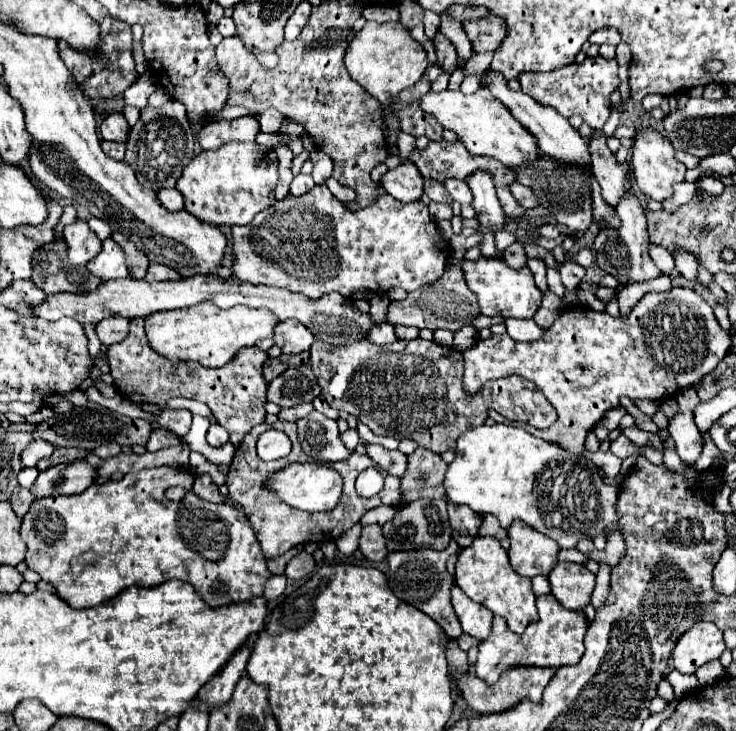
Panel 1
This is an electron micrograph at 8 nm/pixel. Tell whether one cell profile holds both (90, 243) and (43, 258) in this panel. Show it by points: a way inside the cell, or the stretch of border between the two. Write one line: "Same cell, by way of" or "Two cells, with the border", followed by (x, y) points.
Two cells, with the border (77, 219), (73, 224), (63, 229), (63, 237), (66, 241), (70, 264), (86, 266)

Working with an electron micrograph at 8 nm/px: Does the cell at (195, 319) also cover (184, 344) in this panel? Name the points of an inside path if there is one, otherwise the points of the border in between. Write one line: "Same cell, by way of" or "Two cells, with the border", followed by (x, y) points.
Same cell, by way of (195, 332)

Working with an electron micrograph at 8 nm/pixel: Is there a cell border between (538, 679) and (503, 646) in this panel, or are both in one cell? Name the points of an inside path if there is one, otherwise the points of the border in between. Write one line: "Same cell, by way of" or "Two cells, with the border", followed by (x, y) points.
Two cells, with the border (472, 671), (476, 673), (476, 676), (492, 685), (500, 679), (502, 674), (508, 673), (513, 669), (530, 666), (556, 669)

